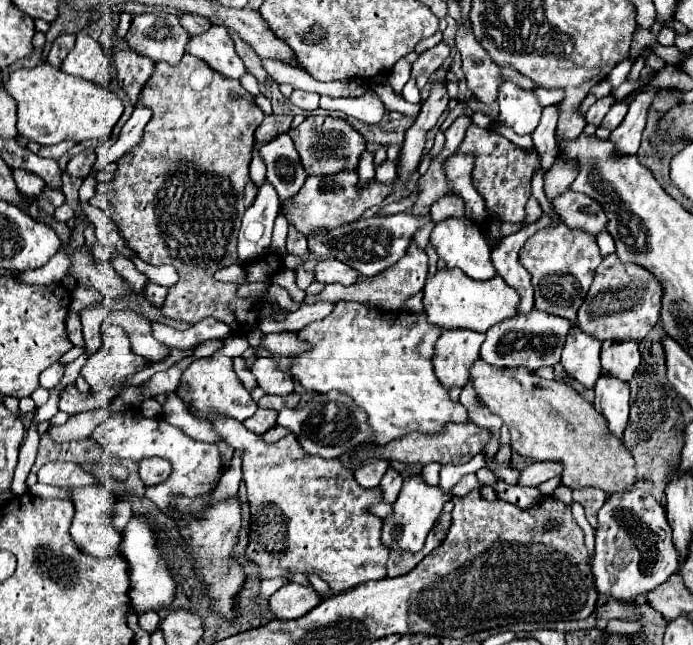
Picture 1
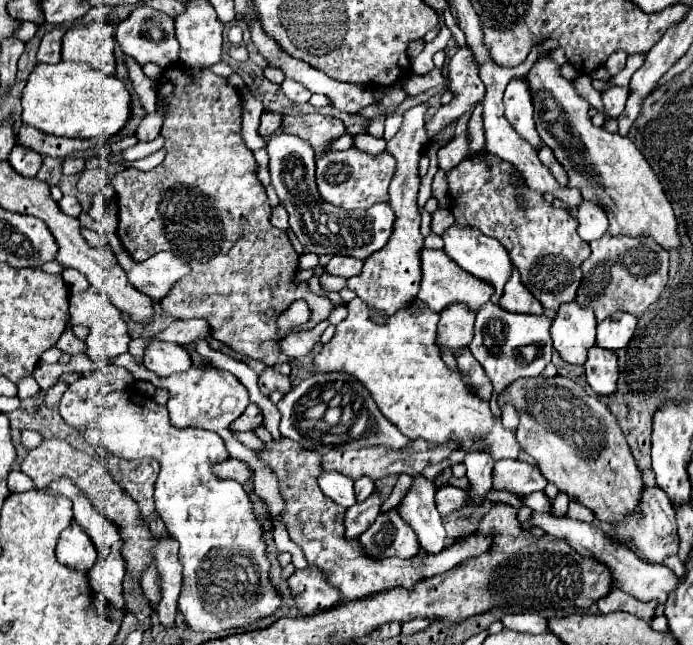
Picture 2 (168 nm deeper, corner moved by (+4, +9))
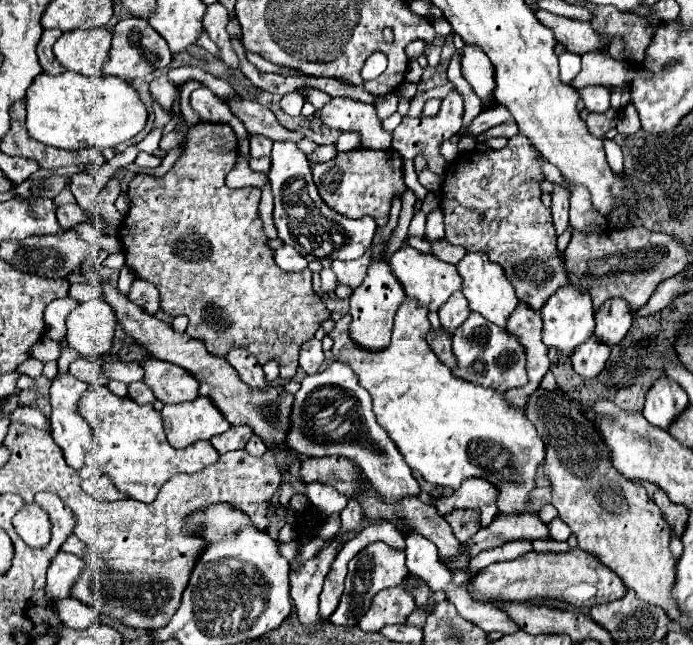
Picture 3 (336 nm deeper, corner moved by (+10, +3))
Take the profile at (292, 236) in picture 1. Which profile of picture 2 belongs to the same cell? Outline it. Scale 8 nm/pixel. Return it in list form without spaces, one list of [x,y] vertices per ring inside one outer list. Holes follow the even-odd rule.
[[[280,204],[272,208],[270,224],[276,226],[276,228],[280,228],[280,230],[288,230],[288,214],[286,214],[286,210]]]

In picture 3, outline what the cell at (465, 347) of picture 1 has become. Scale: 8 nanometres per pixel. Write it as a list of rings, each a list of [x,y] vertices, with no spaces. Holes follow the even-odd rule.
[[[456,292],[454,296],[450,296],[438,310],[438,316],[440,316],[444,330],[450,336],[454,336],[454,330],[458,330],[458,326],[462,326],[462,322],[466,322],[466,318],[470,316],[470,308],[468,308],[464,294]]]

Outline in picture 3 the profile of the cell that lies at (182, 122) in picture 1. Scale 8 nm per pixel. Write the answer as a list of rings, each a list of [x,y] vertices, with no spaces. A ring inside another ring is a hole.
[[[180,116],[176,130],[184,132],[184,140],[180,142],[182,154],[176,164],[160,178],[136,174],[128,184],[130,208],[118,228],[118,242],[126,256],[126,266],[138,278],[152,282],[160,290],[160,310],[172,318],[180,314],[190,318],[186,334],[202,340],[210,354],[224,358],[232,348],[242,348],[254,354],[260,366],[276,360],[280,378],[292,378],[298,368],[302,344],[314,338],[322,322],[330,318],[330,310],[314,294],[312,272],[308,268],[302,272],[284,272],[274,262],[274,250],[268,246],[258,218],[260,190],[254,186],[226,186],[226,174],[238,162],[234,130],[220,122],[198,122],[186,128],[184,116]]]

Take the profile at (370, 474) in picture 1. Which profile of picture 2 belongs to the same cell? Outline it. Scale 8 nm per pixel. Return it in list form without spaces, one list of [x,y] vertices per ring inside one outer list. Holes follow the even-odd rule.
[[[356,480],[354,488],[356,488],[356,500],[362,502],[374,492],[374,480]]]

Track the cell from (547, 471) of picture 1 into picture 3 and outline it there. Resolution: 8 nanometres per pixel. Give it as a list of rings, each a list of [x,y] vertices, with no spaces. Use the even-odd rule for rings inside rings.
[[[466,478],[466,482],[462,482],[452,496],[438,500],[434,506],[442,516],[456,508],[478,508],[482,514],[482,526],[488,526],[498,514],[496,500],[498,492],[490,486],[490,482],[482,478]]]

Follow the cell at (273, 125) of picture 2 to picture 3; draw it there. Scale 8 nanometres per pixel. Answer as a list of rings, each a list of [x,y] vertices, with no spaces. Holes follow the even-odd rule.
[[[252,134],[250,136],[250,156],[252,158],[262,158],[262,156],[270,156],[270,150],[272,150],[272,140],[268,138],[262,138],[260,134]]]

